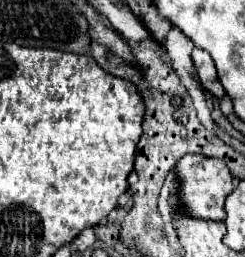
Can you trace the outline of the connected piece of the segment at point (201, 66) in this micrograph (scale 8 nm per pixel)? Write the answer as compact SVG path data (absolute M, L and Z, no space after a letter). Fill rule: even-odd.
M194 49L192 53L192 61L194 61L194 69L196 69L196 77L198 81L202 83L202 87L206 91L210 91L214 97L224 97L226 91L224 87L220 85L218 77L216 77L216 69L214 69L214 61L210 59L210 55L206 51L200 51L200 49Z

